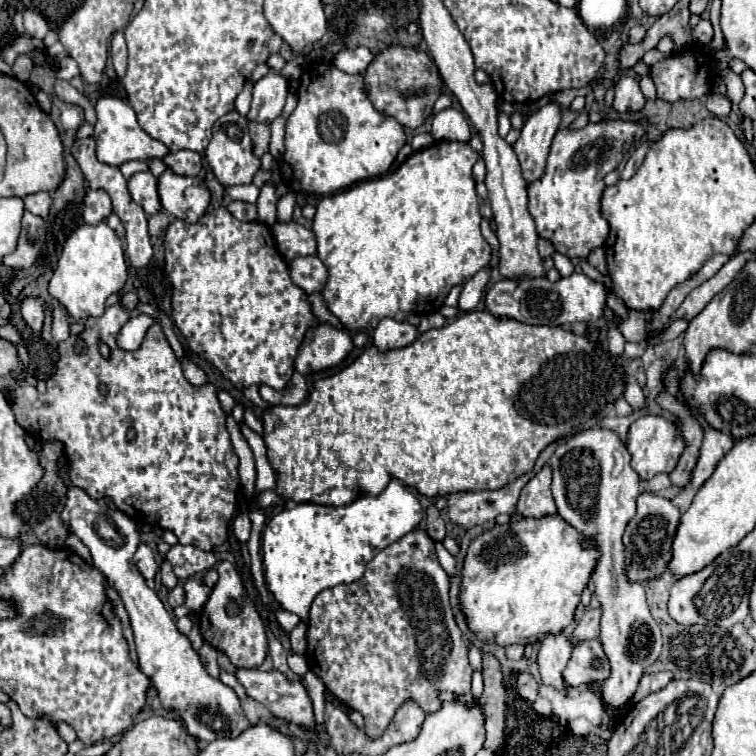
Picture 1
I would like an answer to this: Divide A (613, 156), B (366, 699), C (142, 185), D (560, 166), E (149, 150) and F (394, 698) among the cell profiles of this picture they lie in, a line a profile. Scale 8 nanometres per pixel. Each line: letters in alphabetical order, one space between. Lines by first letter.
A D
B F
C
E

